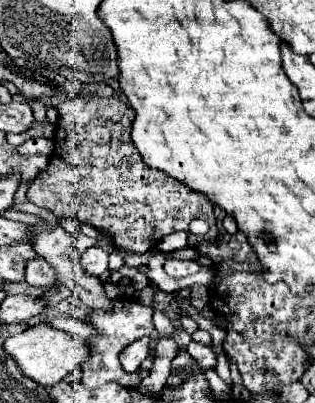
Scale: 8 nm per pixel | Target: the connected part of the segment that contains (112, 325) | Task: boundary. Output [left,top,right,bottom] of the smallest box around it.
[81,297,155,387]

